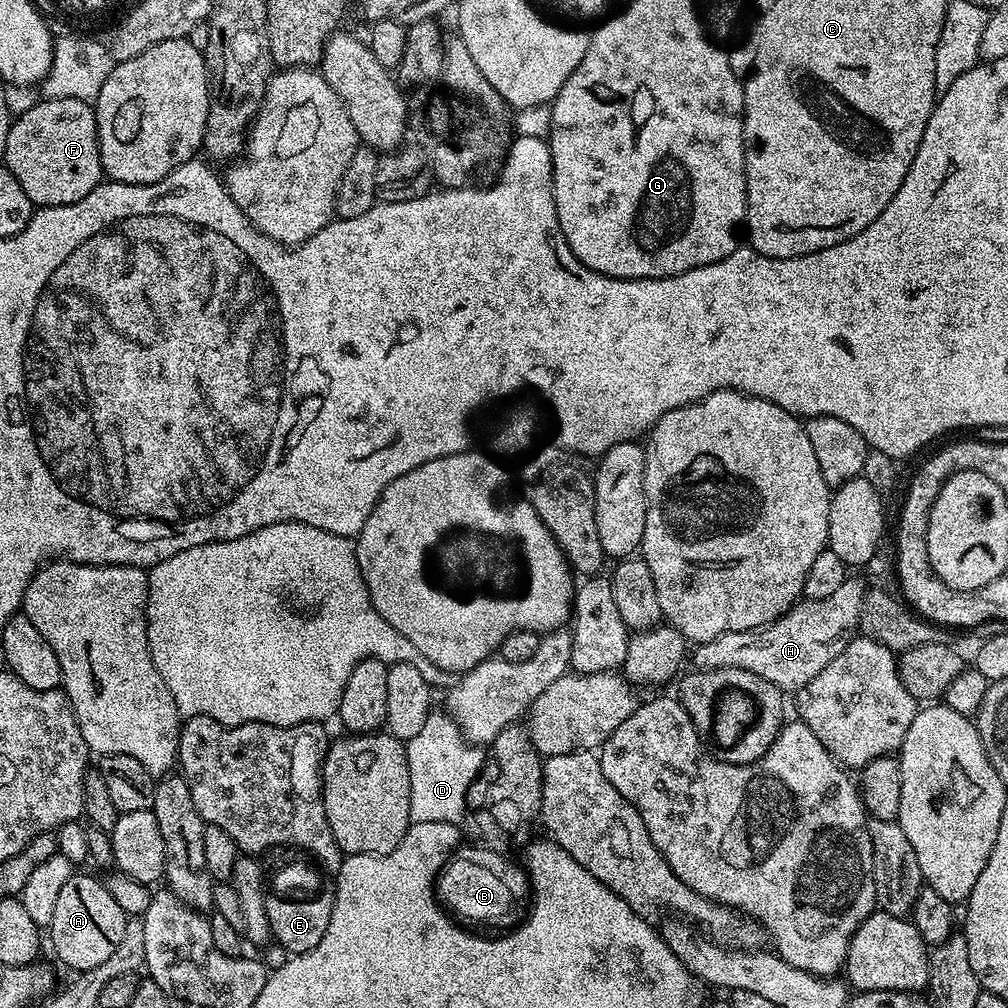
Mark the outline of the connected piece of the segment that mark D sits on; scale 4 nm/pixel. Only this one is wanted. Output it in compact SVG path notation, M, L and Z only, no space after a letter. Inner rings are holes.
M444 710L432 711L426 718L426 726L422 726L421 732L407 741L406 747L413 821L460 824L464 812L469 811L468 791L484 764L485 749L468 743L459 724Z

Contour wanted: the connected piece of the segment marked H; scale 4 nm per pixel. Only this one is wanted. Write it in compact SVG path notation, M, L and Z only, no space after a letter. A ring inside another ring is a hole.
M849 578L827 598L801 599L772 624L745 632L718 634L718 638L695 645L695 667L700 670L750 670L750 674L758 674L758 678L774 682L781 692L795 694L810 682L810 678L818 678L818 674L822 674L822 670L826 670L826 666L830 666L830 662L834 662L834 658L838 658L838 654L842 654L857 635L865 591L866 584Z

